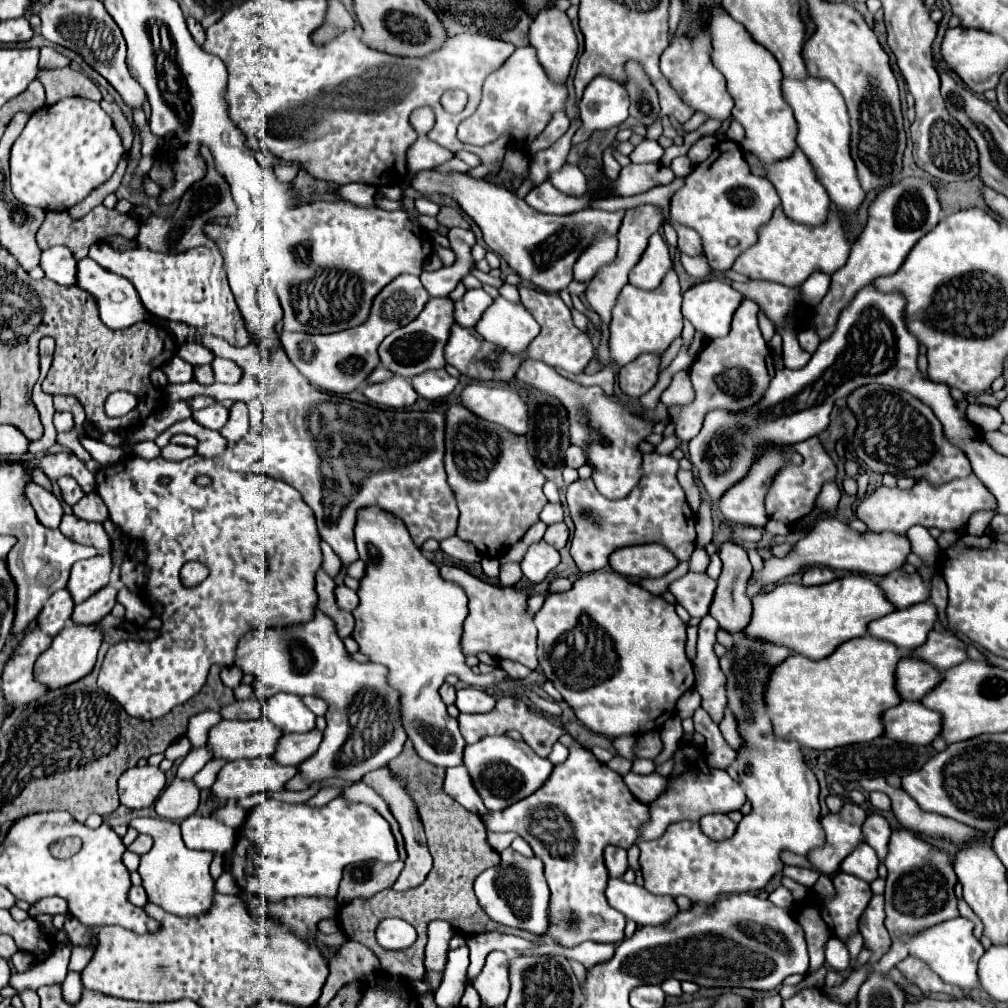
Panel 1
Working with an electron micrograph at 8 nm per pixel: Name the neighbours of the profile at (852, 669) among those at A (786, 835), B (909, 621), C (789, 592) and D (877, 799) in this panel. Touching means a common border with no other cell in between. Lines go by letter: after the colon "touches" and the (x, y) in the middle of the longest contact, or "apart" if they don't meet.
A: touches (767, 711)
B: touches (887, 640)
C: touches (831, 653)
D: apart

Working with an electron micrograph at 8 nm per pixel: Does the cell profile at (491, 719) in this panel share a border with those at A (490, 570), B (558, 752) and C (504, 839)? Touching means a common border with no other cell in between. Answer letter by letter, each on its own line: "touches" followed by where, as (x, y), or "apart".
A: apart
B: touches (551, 749)
C: apart

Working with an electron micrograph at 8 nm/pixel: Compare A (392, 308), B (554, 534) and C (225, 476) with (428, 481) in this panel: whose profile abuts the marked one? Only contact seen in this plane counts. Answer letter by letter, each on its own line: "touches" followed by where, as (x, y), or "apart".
A: touches (305, 377)
B: apart
C: touches (287, 484)

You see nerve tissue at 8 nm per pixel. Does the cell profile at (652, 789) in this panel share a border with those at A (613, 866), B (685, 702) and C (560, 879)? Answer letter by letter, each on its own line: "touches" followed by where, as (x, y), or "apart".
A: apart
B: apart
C: touches (633, 793)

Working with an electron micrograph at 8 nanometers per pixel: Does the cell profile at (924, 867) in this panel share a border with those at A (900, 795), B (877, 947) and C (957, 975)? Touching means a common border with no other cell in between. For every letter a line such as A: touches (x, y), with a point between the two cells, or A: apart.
A: touches (914, 832)
B: touches (886, 929)
C: touches (922, 930)

